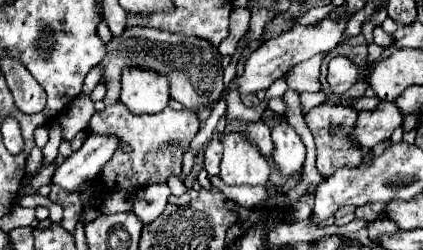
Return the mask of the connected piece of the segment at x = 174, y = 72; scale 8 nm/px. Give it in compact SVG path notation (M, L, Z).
M127 28L119 38L107 44L107 56L101 62L105 66L105 80L107 80L107 94L105 104L115 104L121 92L121 70L125 66L145 66L165 74L171 82L171 98L181 102L187 110L199 110L203 106L215 104L223 90L223 66L219 50L197 36L173 34L153 28Z

